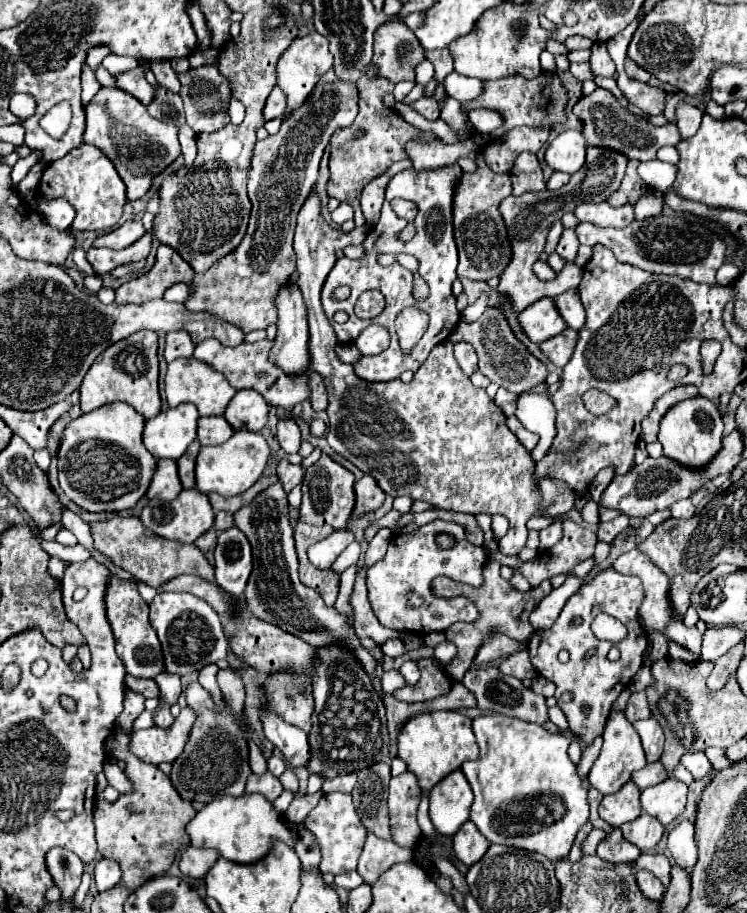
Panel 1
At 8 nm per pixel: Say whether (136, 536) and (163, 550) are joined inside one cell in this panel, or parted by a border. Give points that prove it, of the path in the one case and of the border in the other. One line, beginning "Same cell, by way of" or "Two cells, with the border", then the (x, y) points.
Same cell, by way of (145, 553)

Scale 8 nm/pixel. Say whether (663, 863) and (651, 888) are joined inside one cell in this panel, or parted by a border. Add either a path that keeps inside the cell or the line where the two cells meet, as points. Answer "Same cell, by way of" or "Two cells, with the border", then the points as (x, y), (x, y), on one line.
Two cells, with the border (635, 876), (640, 871), (649, 871), (650, 873), (653, 873), (665, 886)

